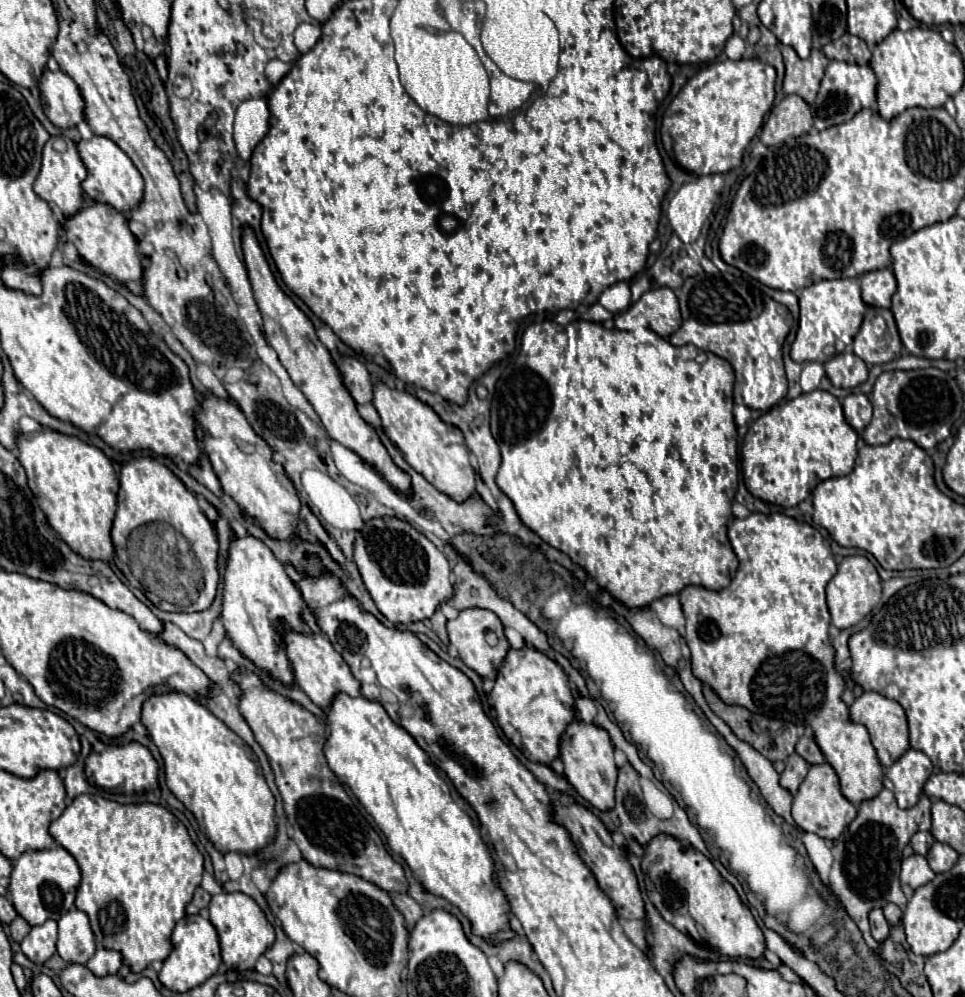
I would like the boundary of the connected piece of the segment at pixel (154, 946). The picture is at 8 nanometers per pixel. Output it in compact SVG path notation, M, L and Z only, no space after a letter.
M97 794L77 796L65 812L51 822L49 834L63 846L81 868L81 884L75 906L89 916L97 946L117 950L131 972L145 970L151 962L163 962L171 952L171 932L185 916L185 908L201 884L203 856L191 842L185 826L157 804L117 804Z

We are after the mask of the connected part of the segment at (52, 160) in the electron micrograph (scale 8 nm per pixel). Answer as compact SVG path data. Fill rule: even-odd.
M67 138L67 152L59 154L51 148L51 144L47 142L43 148L43 166L39 172L39 178L35 182L35 192L41 200L45 202L53 202L65 218L75 216L81 208L85 208L85 194L81 192L81 184L87 176L87 168L85 164L81 164L81 158L77 156L77 148L75 144Z

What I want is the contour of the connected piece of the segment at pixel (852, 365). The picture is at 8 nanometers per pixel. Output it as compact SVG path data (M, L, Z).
M851 348L841 354L835 354L823 366L829 380L837 388L855 388L867 380L869 372L869 368L865 370L865 362Z

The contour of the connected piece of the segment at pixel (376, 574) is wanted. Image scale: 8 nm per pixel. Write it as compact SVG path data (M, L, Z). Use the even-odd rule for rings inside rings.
M375 518L357 532L355 564L379 612L393 624L413 624L431 618L437 604L445 604L453 596L451 566L445 554L399 518Z

